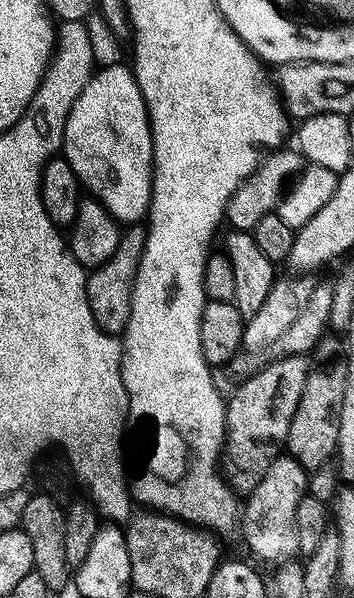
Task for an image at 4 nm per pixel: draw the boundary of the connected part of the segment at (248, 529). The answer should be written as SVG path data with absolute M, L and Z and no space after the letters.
M291 455L277 456L267 469L267 474L263 474L263 482L248 493L246 500L249 501L241 516L241 536L259 559L266 560L271 566L278 566L298 555L295 510L299 510L299 502L306 495L307 469Z

